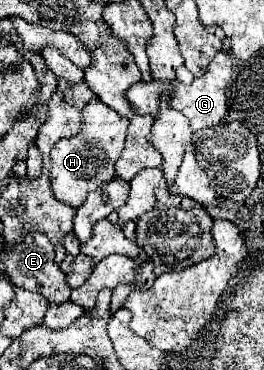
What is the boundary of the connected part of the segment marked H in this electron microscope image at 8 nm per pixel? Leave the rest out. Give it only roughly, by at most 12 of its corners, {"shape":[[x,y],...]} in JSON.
{"shape":[[100,100],[52,150],[56,200],[80,208],[114,178],[128,120]]}

